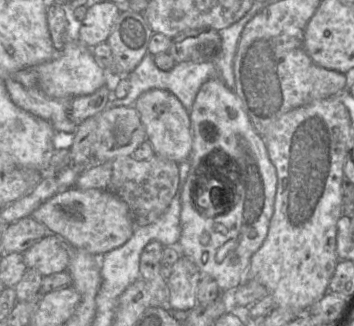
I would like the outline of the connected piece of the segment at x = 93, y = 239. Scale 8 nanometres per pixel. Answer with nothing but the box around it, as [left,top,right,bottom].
[31,189,135,255]

